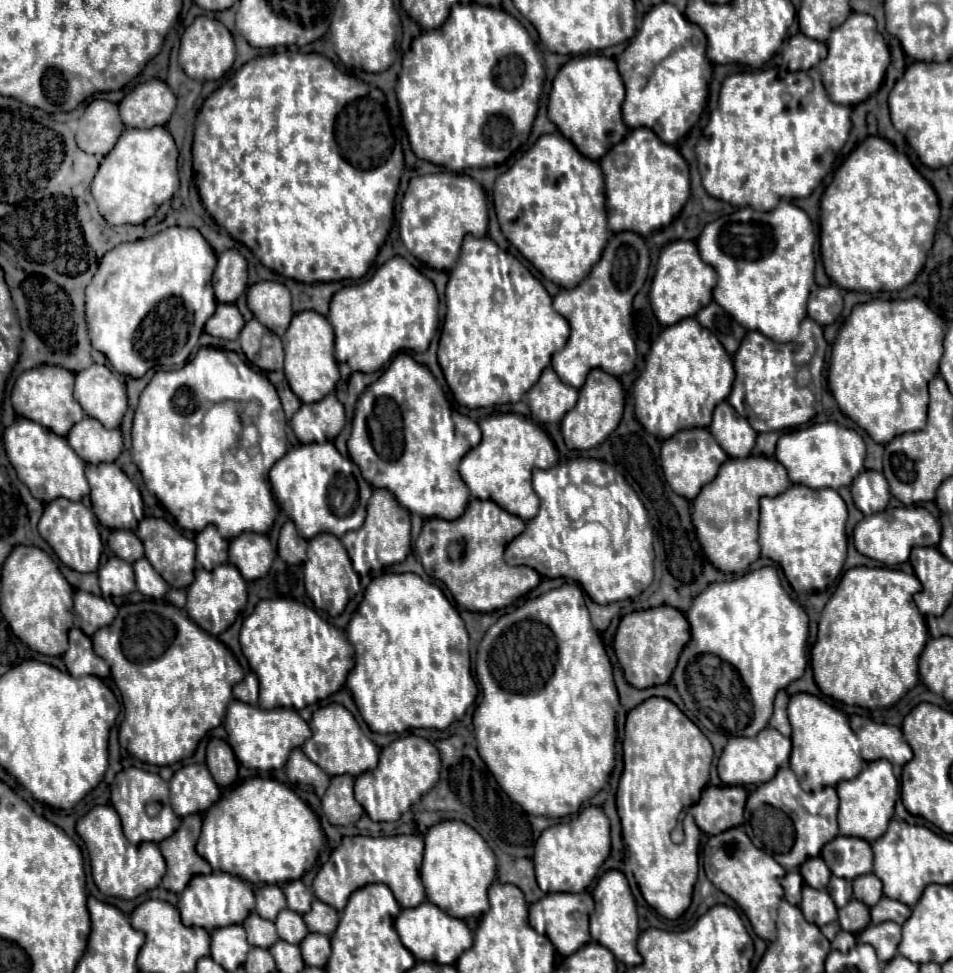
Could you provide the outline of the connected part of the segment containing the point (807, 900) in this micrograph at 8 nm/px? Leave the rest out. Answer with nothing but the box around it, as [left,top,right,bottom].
[800,885,838,927]

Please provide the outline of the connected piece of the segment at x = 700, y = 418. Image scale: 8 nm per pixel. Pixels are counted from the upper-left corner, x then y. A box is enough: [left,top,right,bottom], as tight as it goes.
[632,317,732,439]

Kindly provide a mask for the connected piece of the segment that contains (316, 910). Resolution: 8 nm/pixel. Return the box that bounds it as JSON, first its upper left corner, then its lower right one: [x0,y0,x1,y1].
[302,899,338,935]

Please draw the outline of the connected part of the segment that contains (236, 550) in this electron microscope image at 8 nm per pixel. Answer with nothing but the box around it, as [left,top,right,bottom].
[228,533,274,581]

